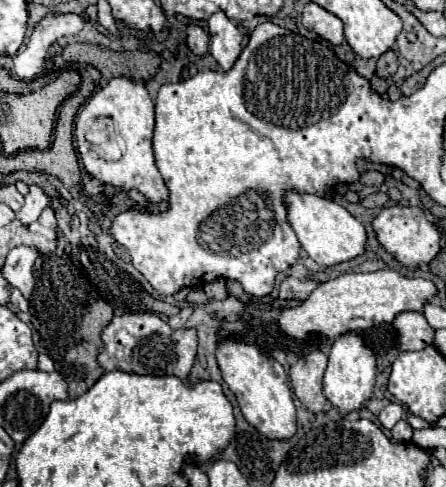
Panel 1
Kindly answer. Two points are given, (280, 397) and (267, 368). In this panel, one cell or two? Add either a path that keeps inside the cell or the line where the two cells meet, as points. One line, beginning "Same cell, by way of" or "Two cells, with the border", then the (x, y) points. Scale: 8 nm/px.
Same cell, by way of (273, 383)

